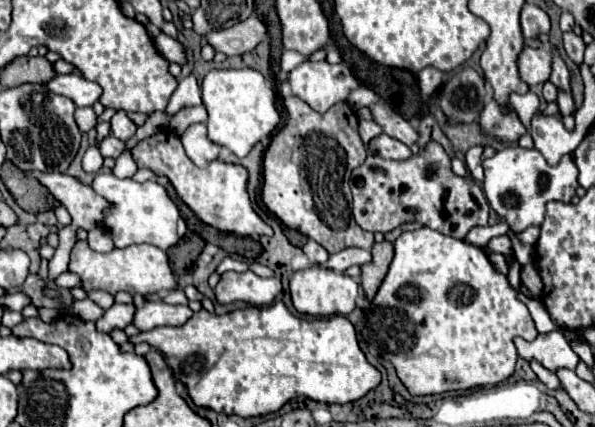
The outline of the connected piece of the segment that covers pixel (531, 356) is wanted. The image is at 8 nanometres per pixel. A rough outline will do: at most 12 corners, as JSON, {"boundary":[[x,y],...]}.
{"boundary":[[557,330],[533,342],[515,338],[519,358],[553,374],[575,370],[579,356]]}

